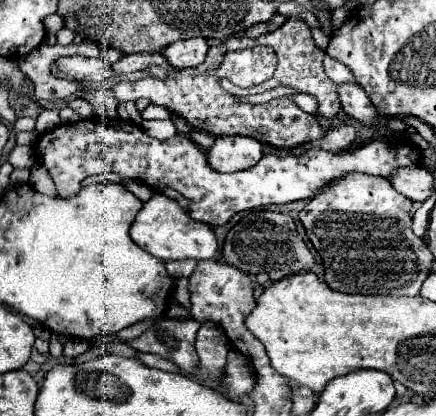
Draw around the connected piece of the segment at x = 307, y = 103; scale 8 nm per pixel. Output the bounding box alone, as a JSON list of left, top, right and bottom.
[288,93,316,113]

